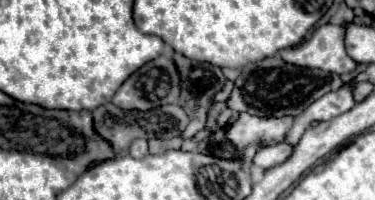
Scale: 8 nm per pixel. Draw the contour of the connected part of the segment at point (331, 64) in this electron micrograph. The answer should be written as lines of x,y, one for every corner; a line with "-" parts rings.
324,24
316,28
306,42
282,50
280,56
288,64
296,64
302,68
318,68
340,76
352,74
358,64
346,54
344,34
344,26

